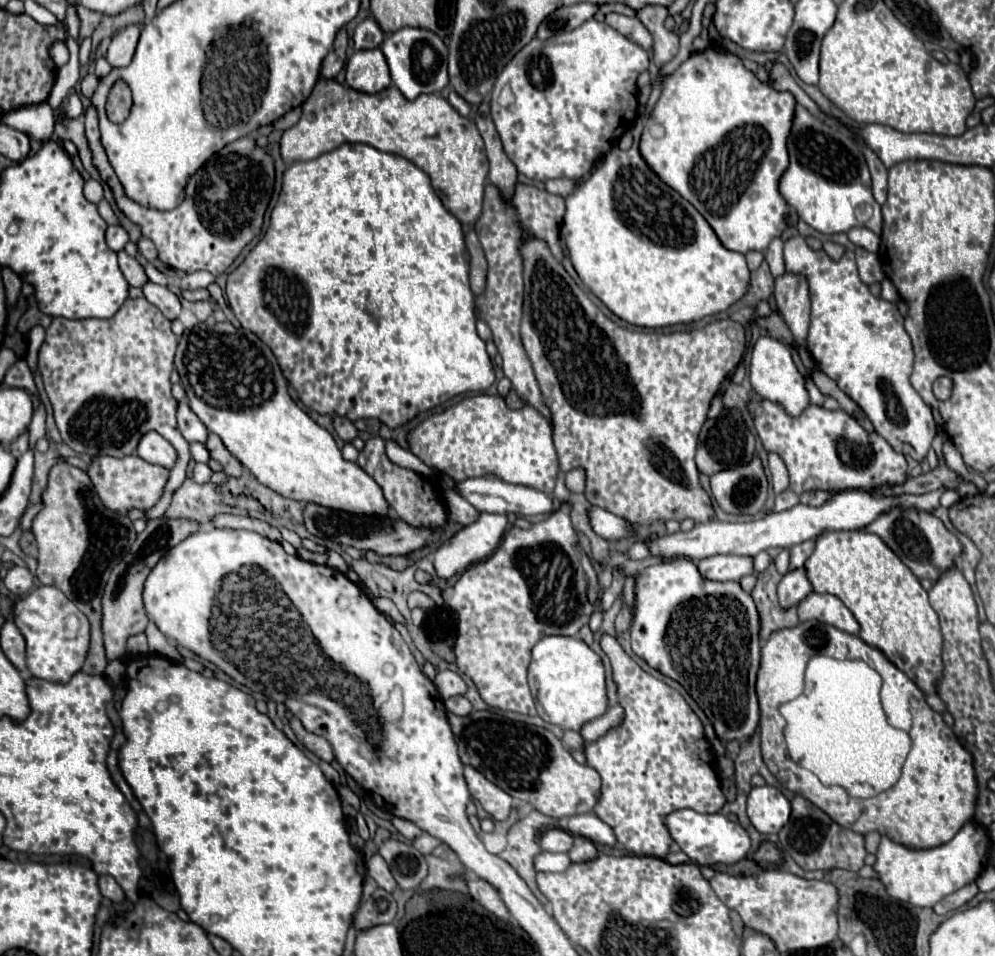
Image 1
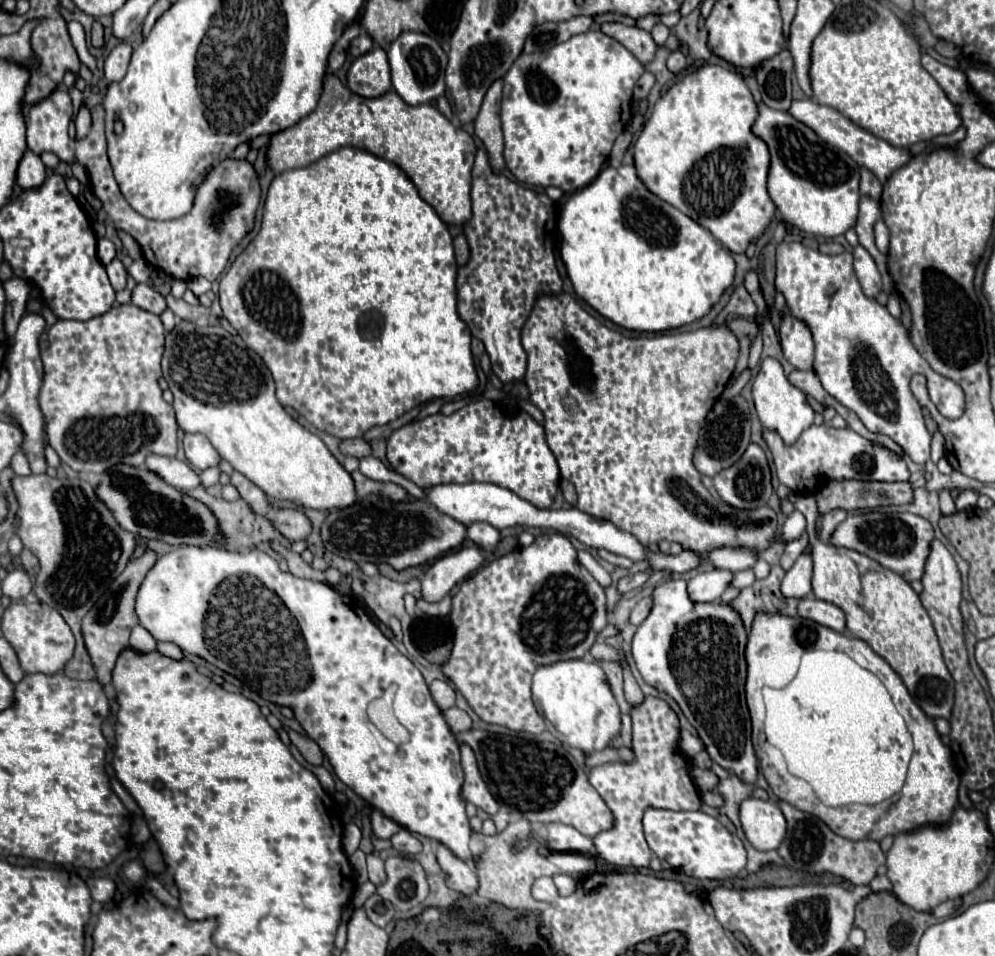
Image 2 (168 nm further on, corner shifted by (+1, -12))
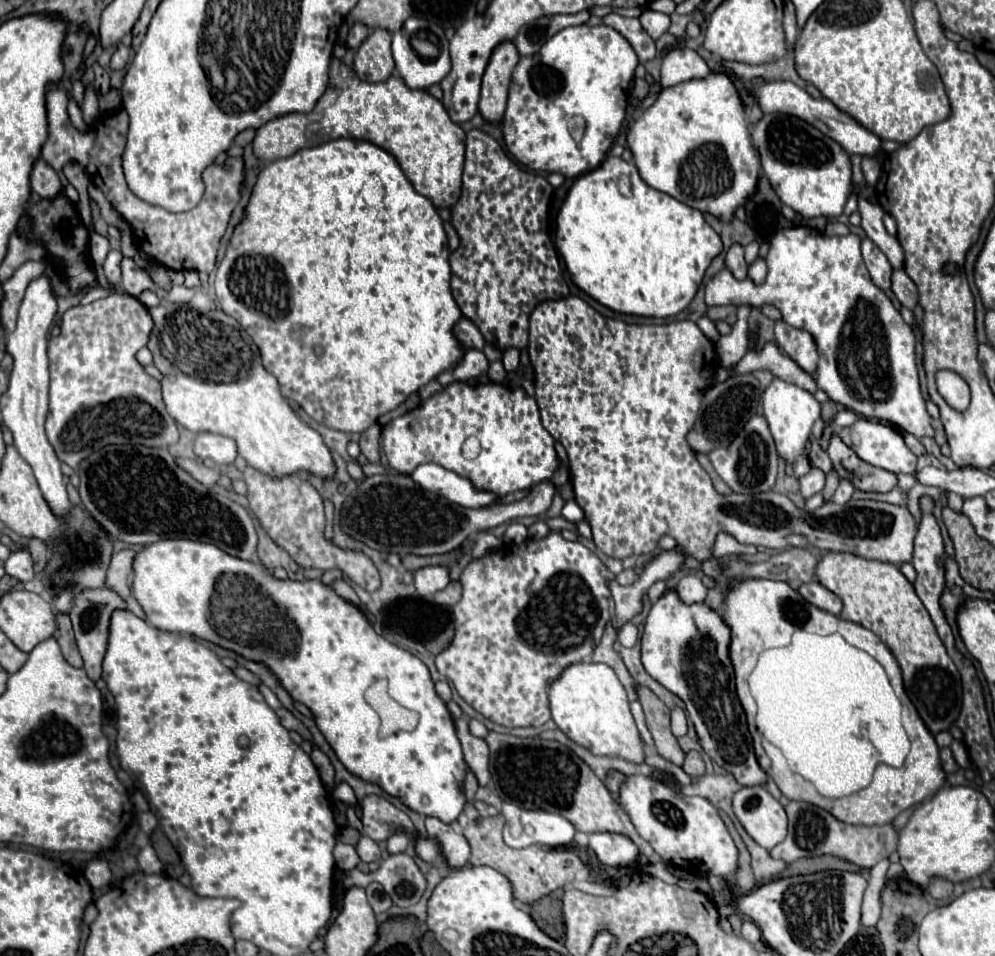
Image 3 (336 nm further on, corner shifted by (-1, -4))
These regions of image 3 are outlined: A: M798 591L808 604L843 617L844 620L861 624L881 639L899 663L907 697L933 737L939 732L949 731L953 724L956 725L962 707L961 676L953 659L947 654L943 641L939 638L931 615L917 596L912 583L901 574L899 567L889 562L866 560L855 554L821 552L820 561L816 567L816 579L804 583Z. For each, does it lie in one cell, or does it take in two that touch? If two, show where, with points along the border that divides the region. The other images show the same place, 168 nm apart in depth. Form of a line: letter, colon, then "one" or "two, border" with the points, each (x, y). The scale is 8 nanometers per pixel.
A: two, border (815, 579), (830, 589), (840, 599), (842, 604), (840, 615)

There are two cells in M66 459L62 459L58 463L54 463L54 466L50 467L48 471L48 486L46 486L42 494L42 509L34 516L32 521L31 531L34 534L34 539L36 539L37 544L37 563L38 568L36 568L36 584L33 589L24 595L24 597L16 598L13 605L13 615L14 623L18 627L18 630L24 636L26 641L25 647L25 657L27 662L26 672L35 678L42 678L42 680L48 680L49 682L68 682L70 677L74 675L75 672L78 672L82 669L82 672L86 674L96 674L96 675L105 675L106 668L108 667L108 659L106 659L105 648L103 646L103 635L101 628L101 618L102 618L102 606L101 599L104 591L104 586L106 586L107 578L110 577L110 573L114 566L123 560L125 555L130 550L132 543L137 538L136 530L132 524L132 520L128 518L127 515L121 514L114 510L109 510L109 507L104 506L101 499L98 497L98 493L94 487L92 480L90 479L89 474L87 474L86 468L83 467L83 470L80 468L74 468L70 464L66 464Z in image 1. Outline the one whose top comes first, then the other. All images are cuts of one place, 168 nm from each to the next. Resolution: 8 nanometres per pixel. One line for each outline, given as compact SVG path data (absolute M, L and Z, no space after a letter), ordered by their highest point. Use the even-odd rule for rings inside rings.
M62 459L48 471L48 486L42 494L42 509L34 516L31 531L37 544L36 582L54 586L74 602L90 624L90 647L82 672L105 675L108 667L101 628L101 599L107 578L123 560L137 538L132 520L104 506L86 468L74 468Z
M36 584L28 595L16 598L13 615L13 621L26 641L28 674L49 682L64 683L82 669L90 647L90 624L85 614L61 590Z

